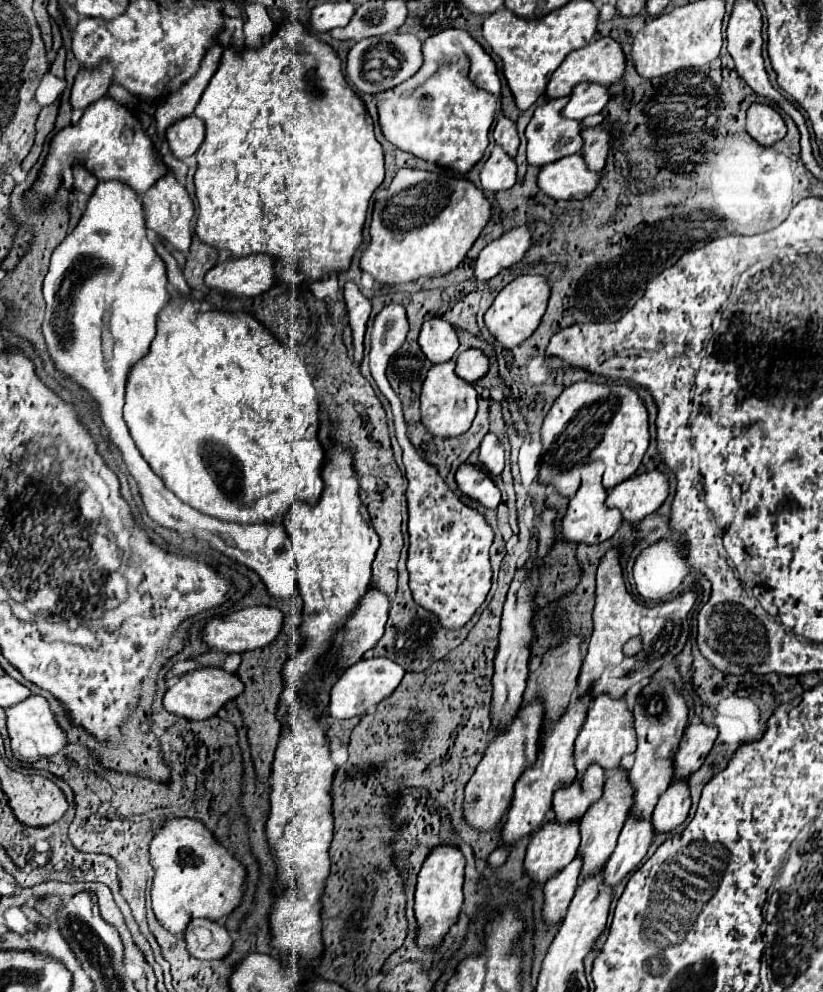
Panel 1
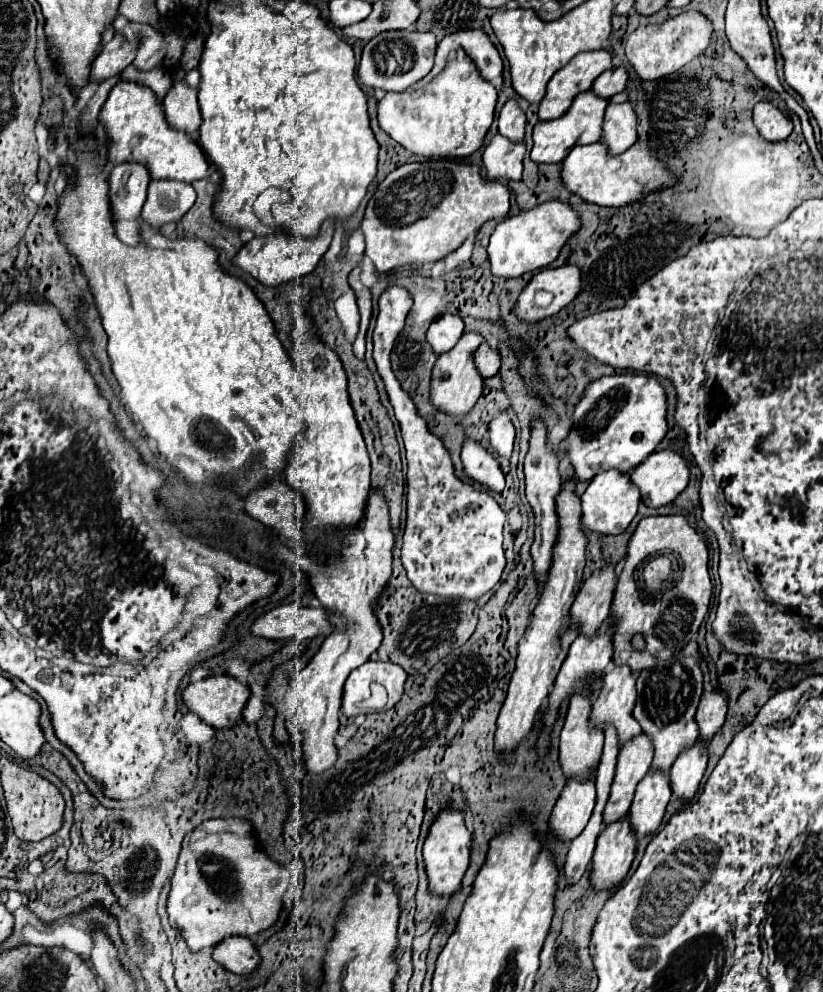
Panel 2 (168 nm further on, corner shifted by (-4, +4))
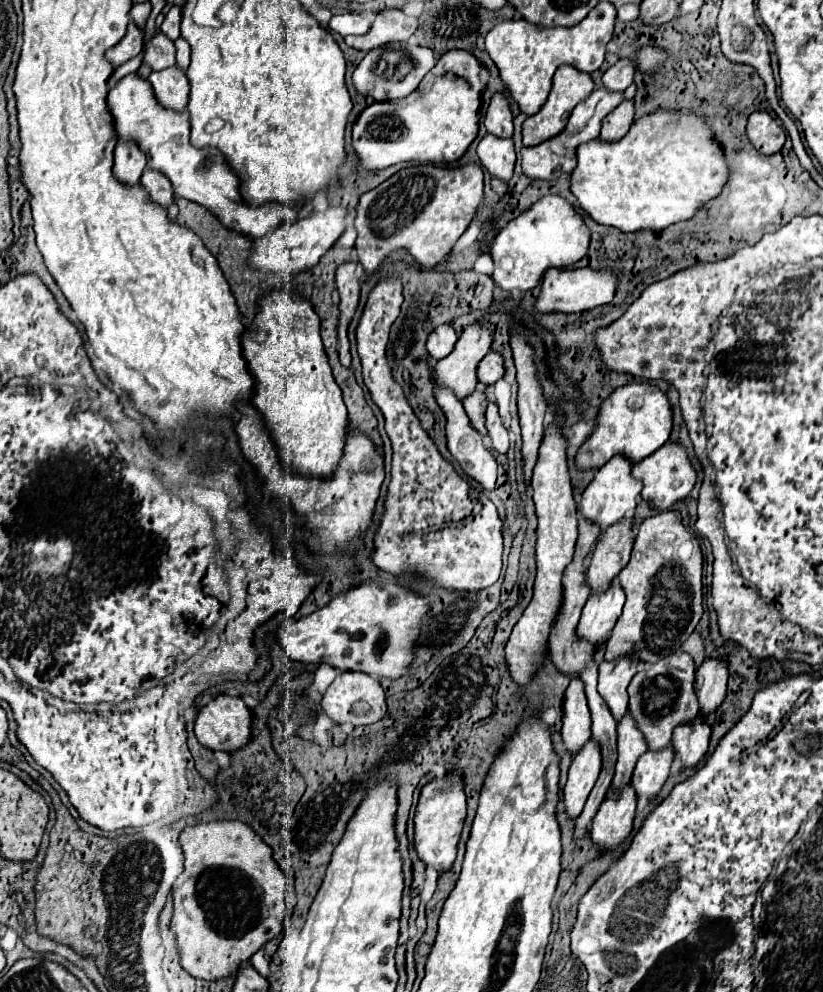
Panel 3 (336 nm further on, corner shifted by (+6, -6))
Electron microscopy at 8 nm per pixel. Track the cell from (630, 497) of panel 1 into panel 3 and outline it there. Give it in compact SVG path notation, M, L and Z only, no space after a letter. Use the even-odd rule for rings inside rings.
M667 442L665 446L661 446L657 452L653 452L651 456L647 456L645 460L637 462L633 466L631 474L633 474L635 480L641 480L643 482L641 498L649 506L653 506L655 510L659 510L659 512L669 510L675 502L683 500L691 492L691 488L695 486L695 480L697 480L695 468L691 466L685 448L681 444L671 444L671 442Z

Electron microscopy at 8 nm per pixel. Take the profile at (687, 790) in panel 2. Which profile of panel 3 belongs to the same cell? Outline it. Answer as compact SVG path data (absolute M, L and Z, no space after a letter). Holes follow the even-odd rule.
M701 716L689 724L689 728L675 728L673 730L673 750L675 756L681 760L681 768L695 768L709 746L711 728Z

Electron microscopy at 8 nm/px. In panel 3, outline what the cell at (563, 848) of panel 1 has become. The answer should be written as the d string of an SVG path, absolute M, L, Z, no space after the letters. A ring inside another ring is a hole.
M591 740L573 758L571 768L569 768L569 778L563 788L565 812L571 820L575 820L581 814L599 772L601 772L601 754L599 754L597 744Z

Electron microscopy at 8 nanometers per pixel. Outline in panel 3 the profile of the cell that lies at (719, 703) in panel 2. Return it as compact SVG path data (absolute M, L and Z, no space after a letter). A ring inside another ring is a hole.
M707 658L697 668L695 694L699 700L699 714L715 714L727 696L727 664L721 658Z

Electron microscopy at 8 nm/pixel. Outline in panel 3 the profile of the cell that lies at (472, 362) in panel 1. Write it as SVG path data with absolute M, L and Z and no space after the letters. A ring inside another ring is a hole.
M489 352L477 366L477 380L481 384L495 384L503 376L503 358L497 352Z

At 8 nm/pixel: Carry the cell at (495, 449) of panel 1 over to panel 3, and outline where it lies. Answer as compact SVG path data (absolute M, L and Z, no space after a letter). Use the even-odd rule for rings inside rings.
M489 404L487 406L487 434L491 438L491 446L499 452L499 454L505 454L507 448L509 448L509 436L507 436L507 430L499 418L499 412L497 412L497 404Z

